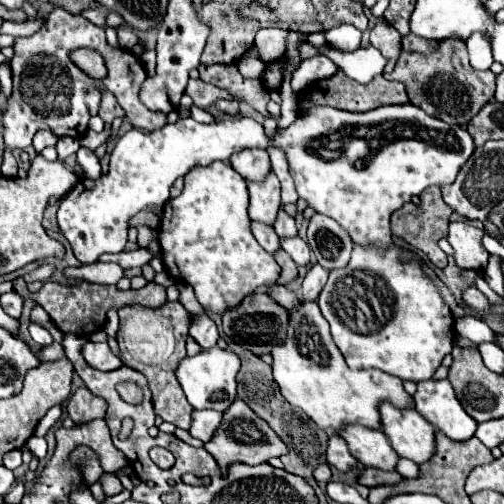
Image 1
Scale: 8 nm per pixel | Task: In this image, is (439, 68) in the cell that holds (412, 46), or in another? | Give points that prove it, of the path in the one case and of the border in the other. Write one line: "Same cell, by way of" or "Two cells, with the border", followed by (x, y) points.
Same cell, by way of (427, 53)

